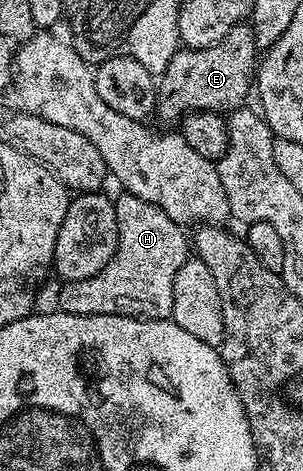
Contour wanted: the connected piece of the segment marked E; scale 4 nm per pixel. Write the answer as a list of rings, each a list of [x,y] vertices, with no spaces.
[[[251,25],[230,28],[218,44],[201,50],[181,48],[170,60],[164,74],[159,75],[155,113],[161,119],[167,114],[184,115],[194,110],[231,112],[241,109],[254,90],[258,51]]]

